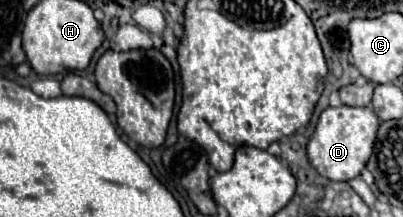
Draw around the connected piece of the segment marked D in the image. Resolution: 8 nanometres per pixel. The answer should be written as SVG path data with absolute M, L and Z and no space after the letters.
M328 106L318 122L316 130L312 132L308 144L306 144L306 154L310 164L316 168L316 172L328 180L334 182L344 182L360 176L364 170L366 160L372 154L374 140L376 140L376 130L378 130L378 116L372 112L370 106L340 106L332 108Z

